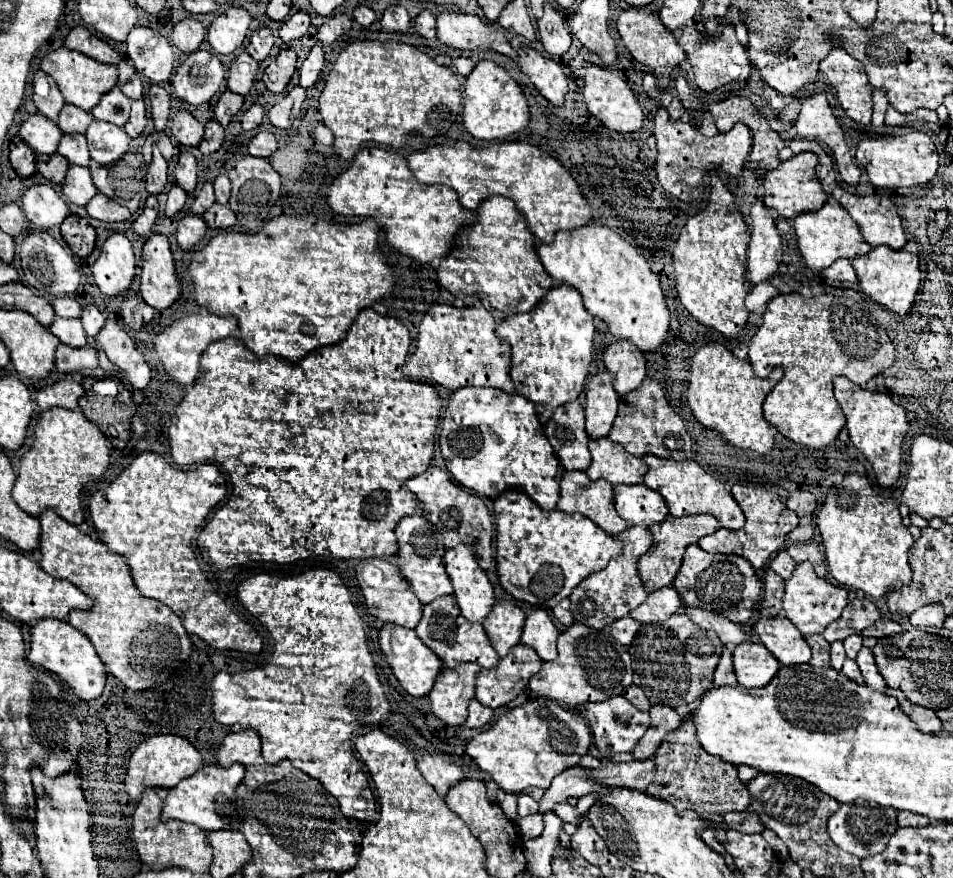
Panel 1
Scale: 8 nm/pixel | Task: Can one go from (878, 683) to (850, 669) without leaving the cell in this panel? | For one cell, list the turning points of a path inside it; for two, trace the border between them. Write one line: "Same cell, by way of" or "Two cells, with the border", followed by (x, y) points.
Two cells, with the border (856, 659), (856, 662), (860, 667), (860, 672), (862, 673), (864, 679), (864, 684)

